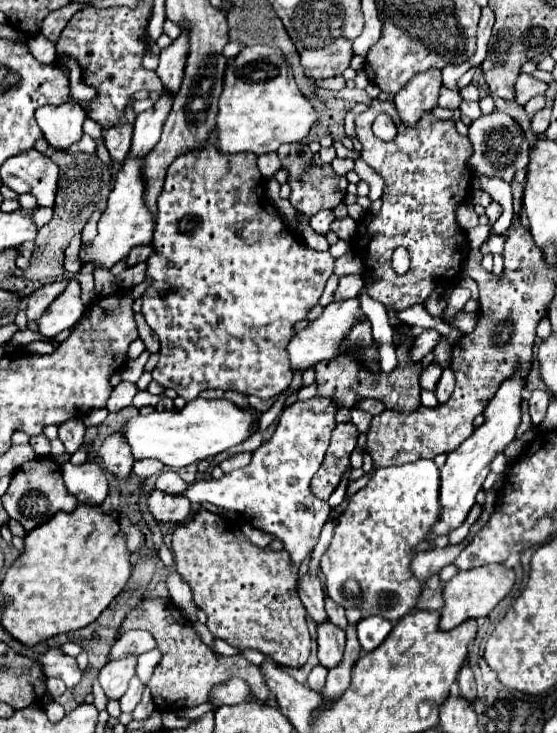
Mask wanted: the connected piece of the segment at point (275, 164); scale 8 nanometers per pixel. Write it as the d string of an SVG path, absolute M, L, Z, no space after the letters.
M272 153L272 155L258 155L258 169L260 169L262 177L270 179L280 169L278 155L276 153Z

